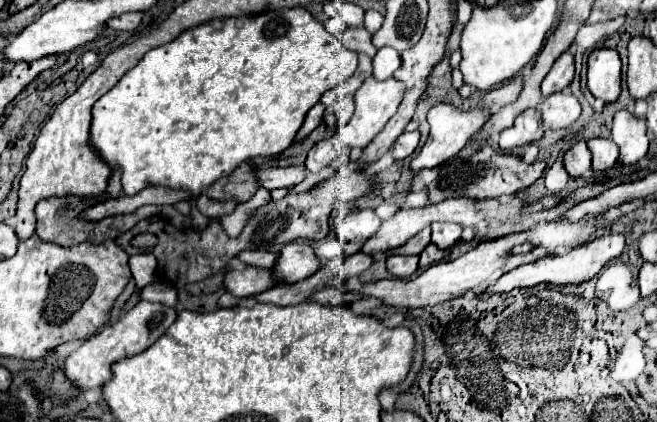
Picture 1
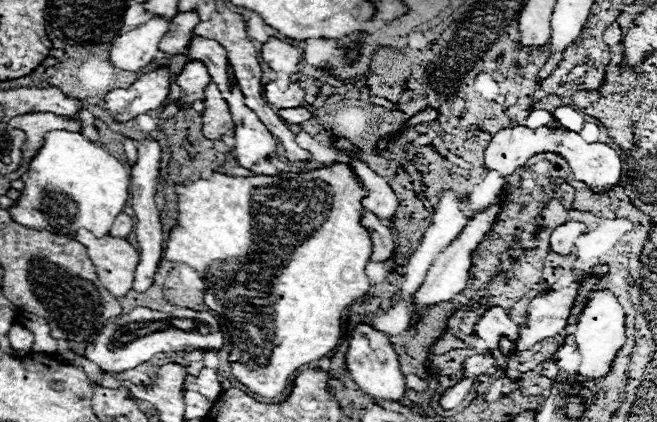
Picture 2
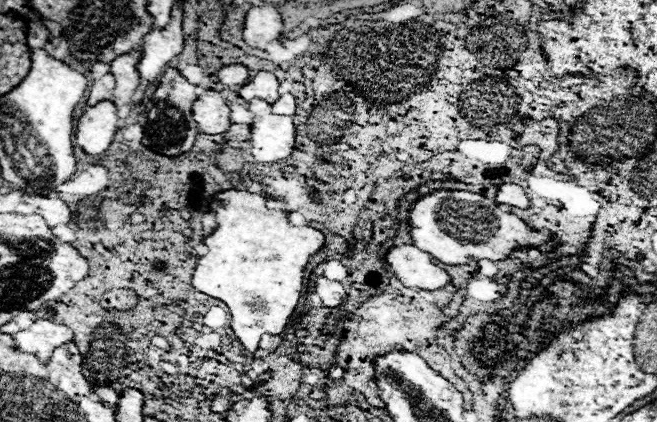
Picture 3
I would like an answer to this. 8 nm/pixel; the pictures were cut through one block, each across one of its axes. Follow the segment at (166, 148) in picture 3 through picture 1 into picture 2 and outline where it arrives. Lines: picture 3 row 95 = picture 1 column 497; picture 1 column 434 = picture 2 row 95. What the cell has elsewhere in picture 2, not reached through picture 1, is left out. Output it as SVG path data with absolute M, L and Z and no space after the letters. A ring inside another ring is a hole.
M188 62L184 66L184 70L178 74L176 84L182 88L182 98L180 102L194 102L194 100L202 100L204 98L204 86L208 86L208 82L212 82L206 66L202 66L202 62Z

